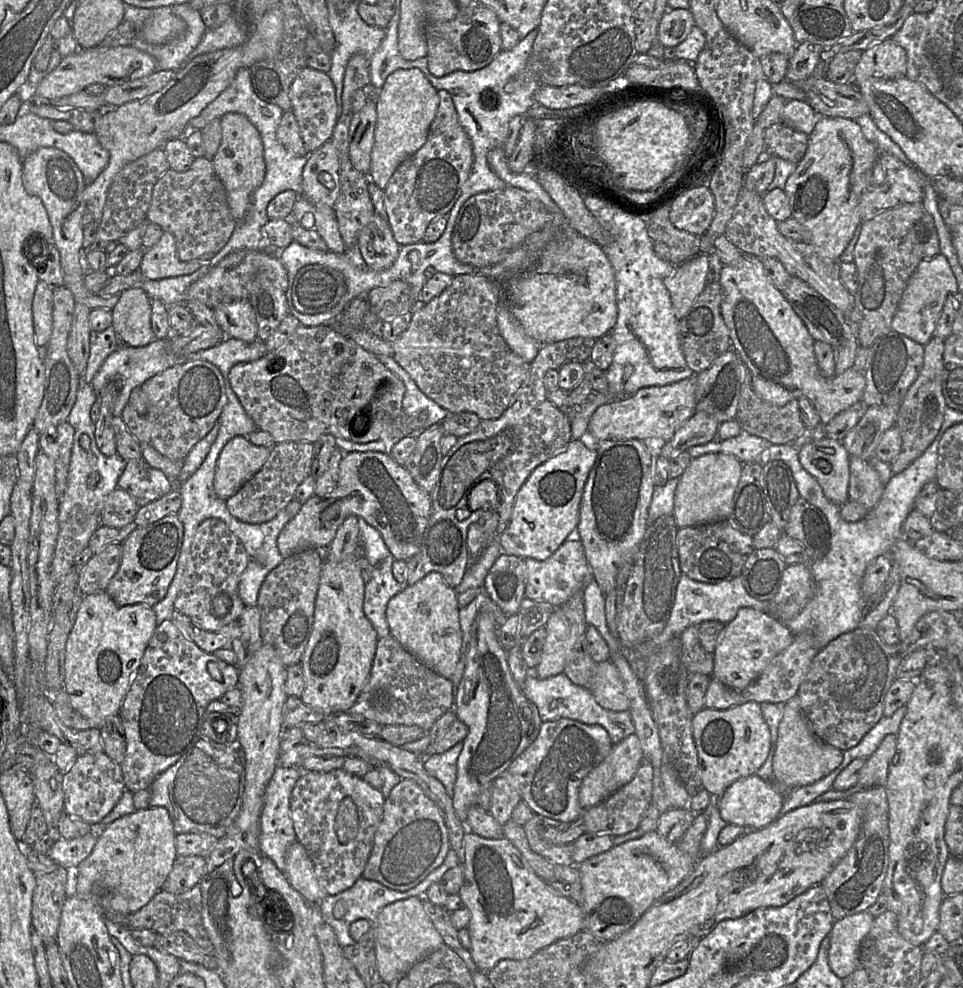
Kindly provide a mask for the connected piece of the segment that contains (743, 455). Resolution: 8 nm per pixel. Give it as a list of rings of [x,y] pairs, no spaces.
[[[742,431],[739,435],[726,440],[712,440],[706,444],[696,445],[687,449],[692,459],[707,453],[733,454],[742,463],[759,462],[758,456],[771,443],[759,436]]]

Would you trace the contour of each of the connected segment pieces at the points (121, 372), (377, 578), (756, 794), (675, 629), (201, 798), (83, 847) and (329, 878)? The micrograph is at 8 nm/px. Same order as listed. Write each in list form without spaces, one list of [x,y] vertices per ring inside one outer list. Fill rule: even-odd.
[[[169,337],[160,340],[154,339],[149,345],[144,347],[135,348],[128,345],[120,345],[105,359],[90,385],[99,394],[107,383],[114,379],[121,379],[123,381],[123,387],[115,402],[113,413],[114,416],[122,416],[123,408],[128,404],[134,388],[140,387],[151,377],[184,362],[178,361],[178,358],[170,353]]]
[[[358,518],[360,530],[360,542],[363,547],[364,557],[372,566],[372,577],[365,585],[363,612],[377,632],[379,639],[390,635],[389,625],[386,619],[387,605],[391,598],[401,592],[407,585],[405,582],[398,582],[392,573],[392,564],[395,560],[392,553],[386,546],[381,534],[363,518]]]
[[[756,774],[738,779],[717,798],[721,818],[728,824],[748,829],[761,829],[780,816],[783,793],[775,784],[765,781]]]
[[[682,573],[677,584],[675,601],[670,617],[663,631],[658,636],[641,643],[636,648],[628,648],[621,643],[618,637],[612,635],[608,626],[606,626],[606,632],[603,634],[603,638],[609,647],[610,654],[620,651],[629,662],[637,677],[643,682],[645,660],[657,647],[659,647],[659,645],[666,641],[678,638],[688,626],[698,626],[703,621],[717,620],[727,624],[736,617],[739,609],[743,607],[751,607],[758,611],[771,614],[770,601],[759,601],[749,595],[743,585],[743,577],[741,575],[729,581],[710,584],[695,581]]]
[[[201,738],[173,766],[157,777],[150,786],[149,807],[165,808],[177,835],[206,833],[223,838],[237,819],[245,787],[244,750],[236,739],[229,746],[212,745]]]
[[[89,832],[83,837],[65,840],[59,838],[48,853],[48,857],[66,869],[78,868],[92,852],[98,836]]]
[[[343,769],[329,772],[303,772],[291,794],[290,813],[297,840],[307,850],[314,873],[327,895],[334,896],[354,886],[363,877],[374,836],[381,823],[385,798],[380,790]],[[350,798],[357,807],[359,831],[356,838],[341,844],[336,833],[336,815],[342,800]]]

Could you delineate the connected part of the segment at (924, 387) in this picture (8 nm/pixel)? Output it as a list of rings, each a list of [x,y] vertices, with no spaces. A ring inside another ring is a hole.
[[[932,337],[924,345],[924,364],[917,379],[909,387],[898,409],[896,426],[900,431],[902,446],[899,455],[890,463],[891,470],[898,474],[919,458],[936,438],[944,421],[947,404],[942,392],[943,354],[945,340]]]

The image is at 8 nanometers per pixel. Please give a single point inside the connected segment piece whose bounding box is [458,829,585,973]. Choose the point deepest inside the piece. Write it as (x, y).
(514, 913)

